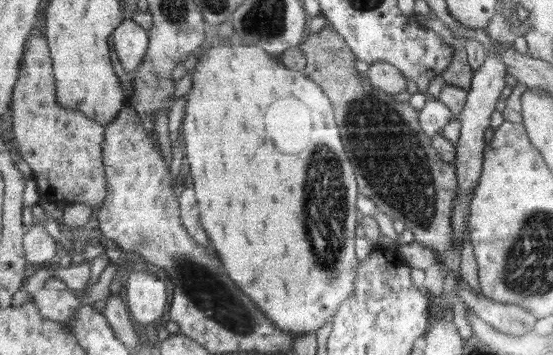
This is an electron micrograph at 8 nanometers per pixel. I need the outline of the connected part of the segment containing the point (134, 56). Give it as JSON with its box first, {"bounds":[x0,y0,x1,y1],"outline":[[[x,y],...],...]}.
{"bounds":[113,20,150,75],"outline":[[[124,20],[113,34],[114,47],[126,73],[136,75],[147,54],[150,32],[142,29],[136,21]]]}

